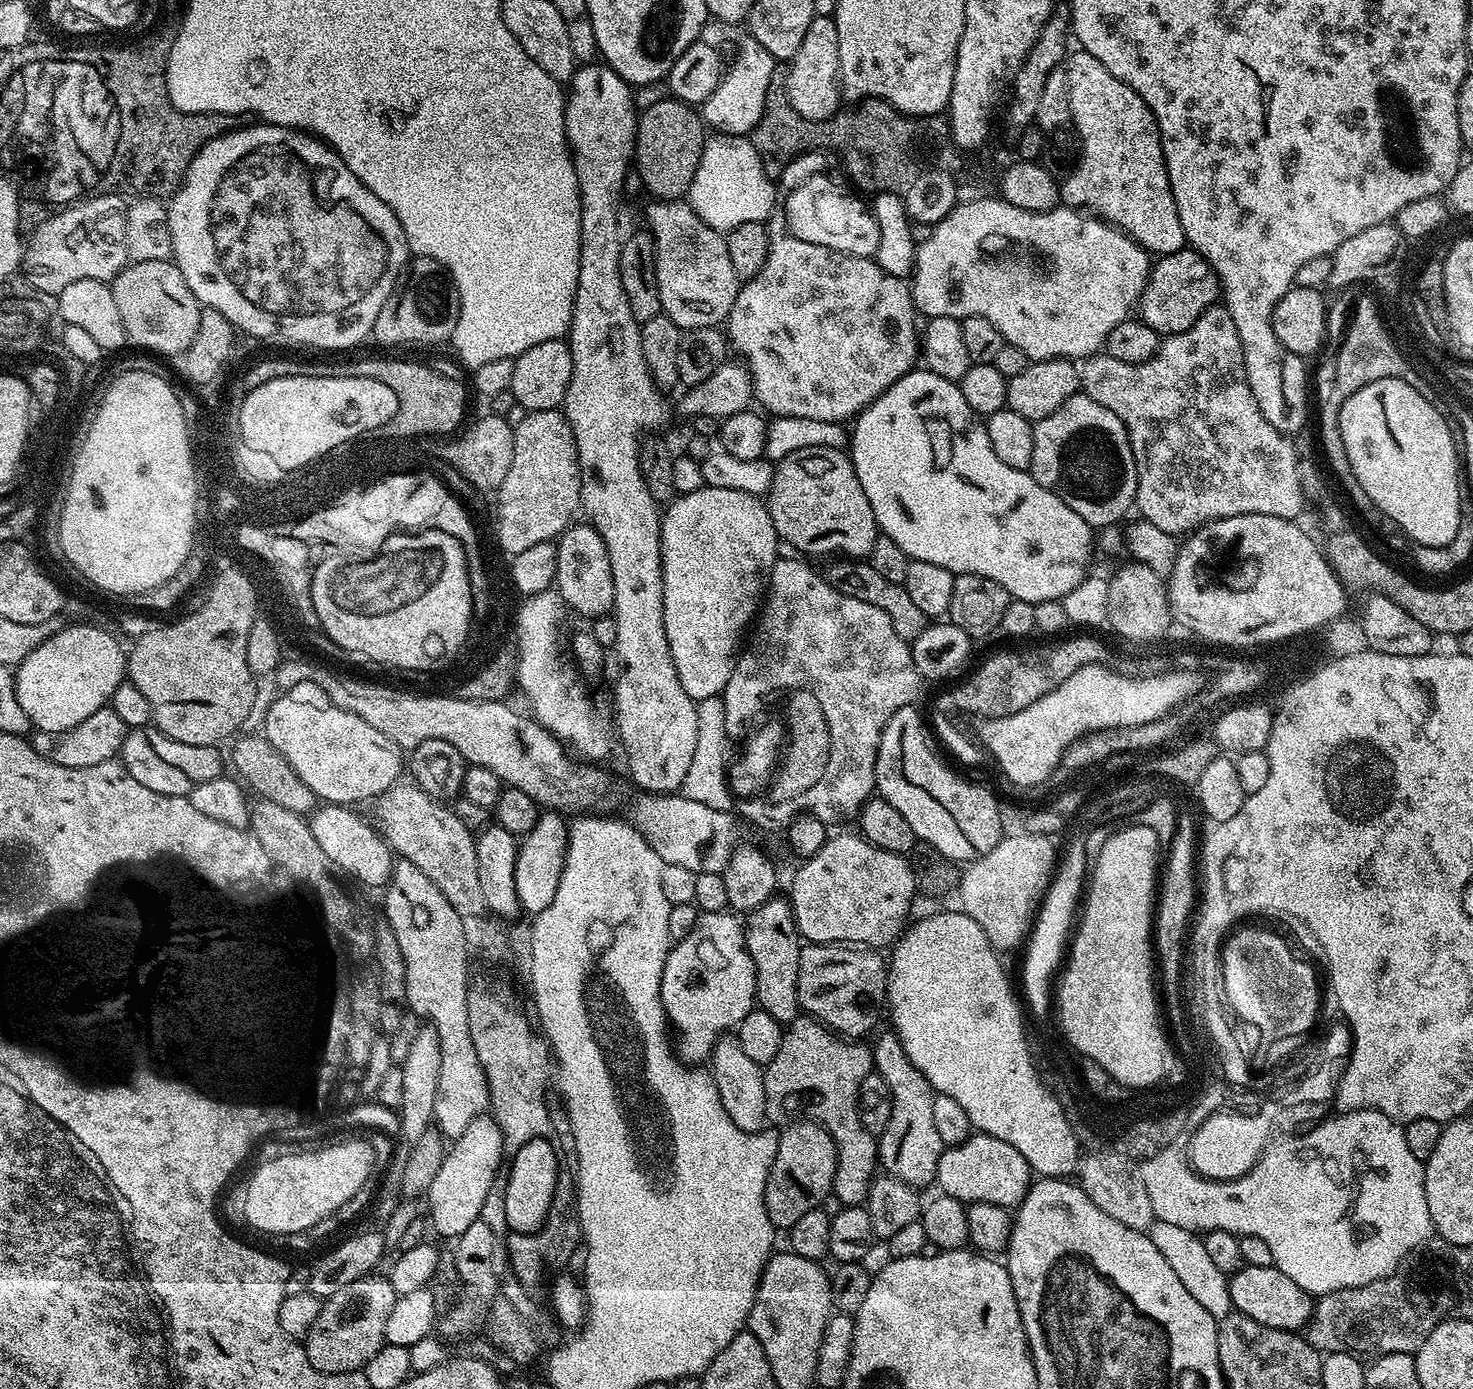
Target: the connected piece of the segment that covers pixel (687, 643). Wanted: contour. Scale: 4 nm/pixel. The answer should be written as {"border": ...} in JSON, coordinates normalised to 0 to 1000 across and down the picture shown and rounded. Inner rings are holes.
{"border":[[[479,350],[474,352],[474,356],[460,356],[450,366],[448,375],[448,387],[449,387],[449,396],[452,396],[452,399],[449,399],[449,402],[452,402],[452,408],[451,409],[452,462],[455,462],[455,471],[458,474],[458,479],[460,482],[460,491],[463,491],[463,497],[466,497],[466,500],[468,500],[470,504],[473,505],[481,504],[485,501],[489,501],[494,491],[495,491],[496,484],[498,482],[501,474],[501,470],[504,467],[504,461],[506,460],[509,450],[514,446],[517,437],[517,433],[519,431],[521,415],[523,415],[524,408],[525,408],[528,402],[528,398],[527,398],[528,387],[525,382],[525,376],[521,369],[521,362],[515,356],[504,355],[504,353],[486,352]]]}

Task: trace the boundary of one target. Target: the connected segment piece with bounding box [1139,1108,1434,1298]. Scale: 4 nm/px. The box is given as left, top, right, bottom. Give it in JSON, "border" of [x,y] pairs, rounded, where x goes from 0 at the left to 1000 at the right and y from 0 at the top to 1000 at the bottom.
{"border":[[[925,798],[921,801],[906,802],[897,808],[894,812],[886,814],[881,821],[876,822],[872,826],[866,827],[866,829],[864,829],[864,832],[861,832],[858,835],[858,838],[855,841],[852,841],[853,844],[849,843],[839,850],[828,853],[825,851],[815,850],[813,847],[811,847],[809,844],[809,840],[807,839],[804,830],[801,826],[798,827],[798,825],[794,825],[788,829],[785,829],[783,832],[779,833],[776,837],[773,839],[774,847],[778,851],[778,858],[781,860],[781,867],[785,874],[785,878],[794,880],[797,883],[802,883],[805,886],[813,888],[823,887],[824,886],[832,886],[841,891],[857,891],[863,898],[864,911],[869,913],[870,917],[873,917],[873,920],[881,923],[881,926],[884,926],[884,929],[887,929],[889,933],[891,934],[900,933],[906,929],[927,926],[930,923],[938,922],[940,919],[946,918],[965,898],[963,896],[967,892],[969,893],[974,887],[972,878],[971,877],[971,868],[968,867],[967,838],[959,830],[959,826],[956,824],[956,817],[953,815],[953,809],[945,806],[944,804],[936,801],[935,798]]]}

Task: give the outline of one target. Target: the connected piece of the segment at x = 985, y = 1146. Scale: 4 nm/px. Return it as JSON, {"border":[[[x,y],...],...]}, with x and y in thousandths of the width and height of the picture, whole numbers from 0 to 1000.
{"border":[[[661,816],[654,821],[652,824],[642,826],[641,830],[637,834],[635,852],[638,852],[637,857],[640,860],[652,864],[655,868],[664,865],[675,865],[675,868],[687,871],[695,865],[695,860],[698,859],[701,850],[702,844],[699,841],[697,834],[694,834],[694,831],[691,828],[688,828],[688,825],[686,825],[686,822],[680,822],[680,819],[674,818]]]}

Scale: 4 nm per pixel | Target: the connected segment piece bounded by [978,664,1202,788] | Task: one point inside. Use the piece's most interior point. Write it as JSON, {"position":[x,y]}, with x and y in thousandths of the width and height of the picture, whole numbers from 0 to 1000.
{"position":[698,537]}

